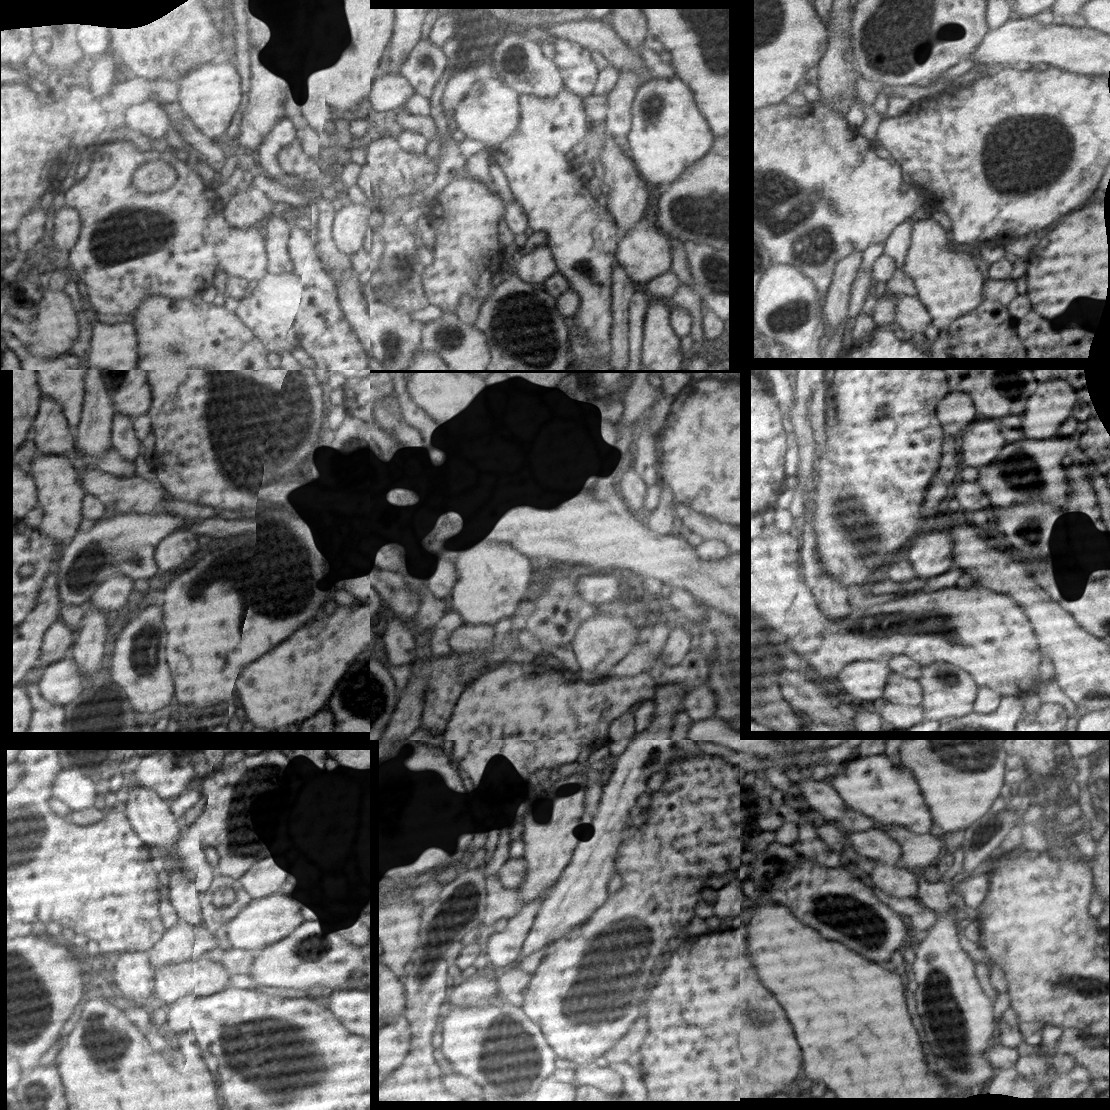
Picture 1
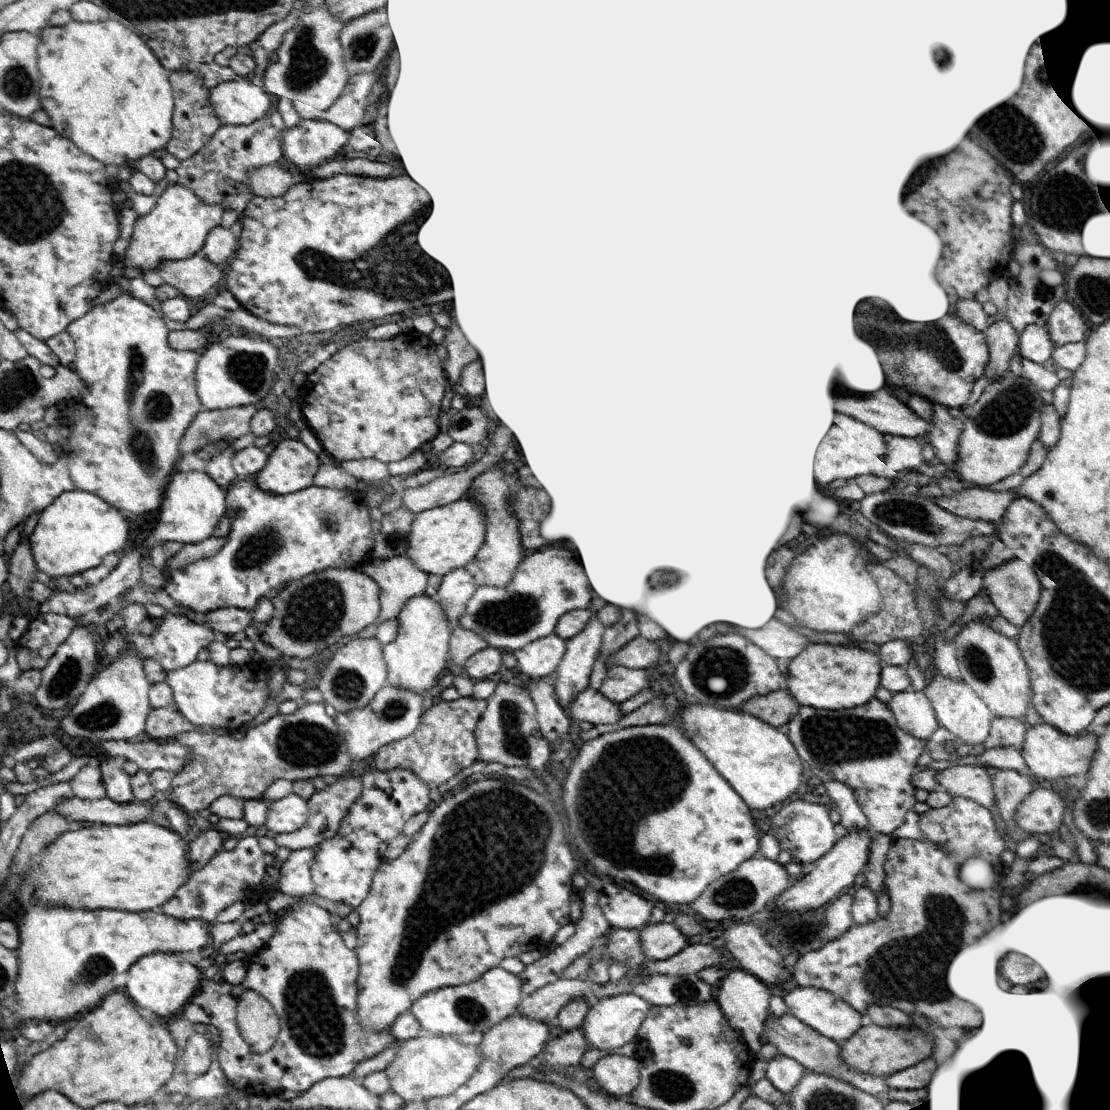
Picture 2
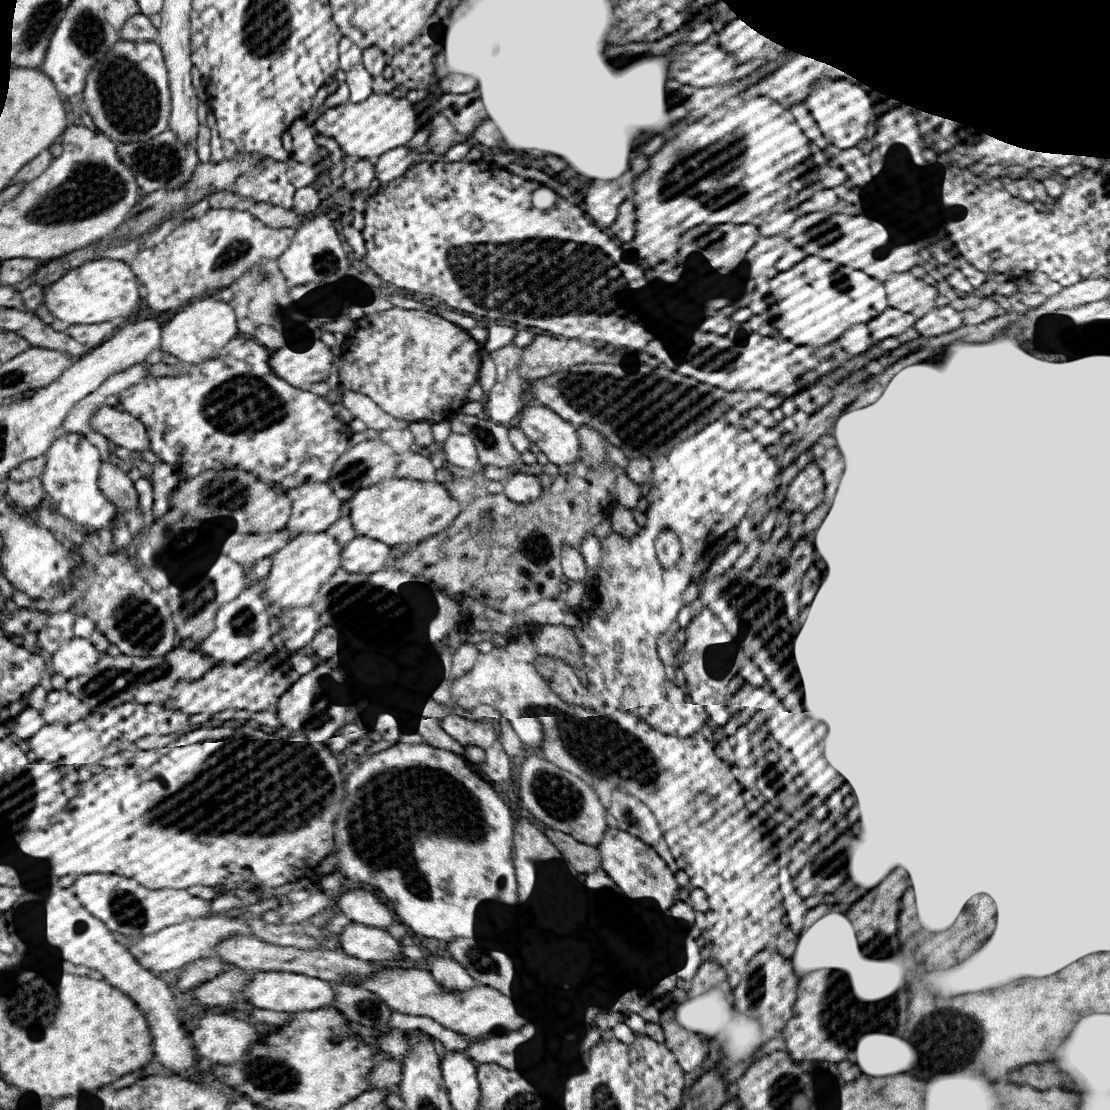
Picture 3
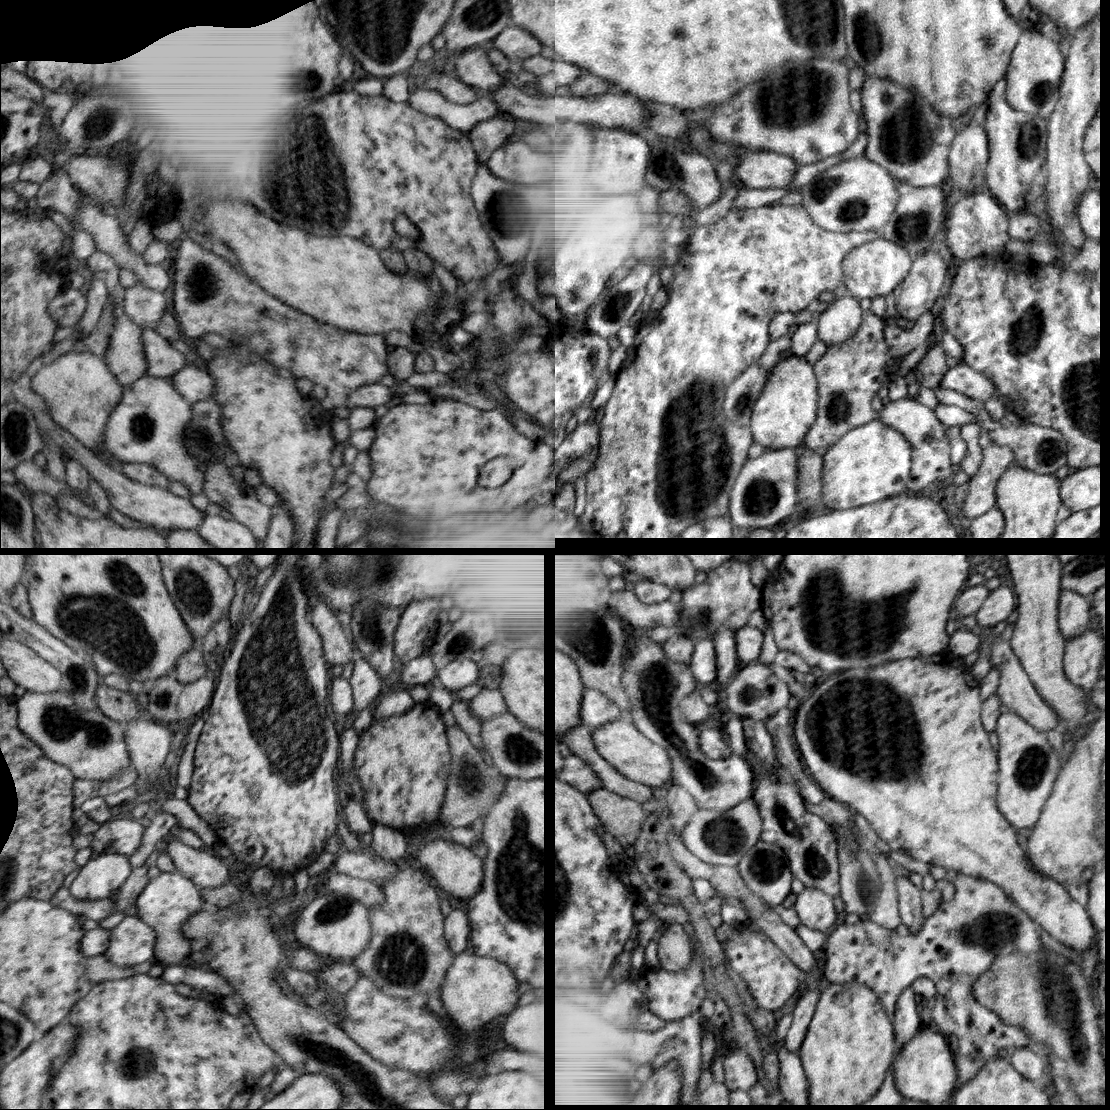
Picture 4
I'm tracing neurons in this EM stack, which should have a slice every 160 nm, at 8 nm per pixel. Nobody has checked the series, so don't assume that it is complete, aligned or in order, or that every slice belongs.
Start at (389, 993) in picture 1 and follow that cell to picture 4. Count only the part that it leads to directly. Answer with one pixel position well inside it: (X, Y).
(768, 169)

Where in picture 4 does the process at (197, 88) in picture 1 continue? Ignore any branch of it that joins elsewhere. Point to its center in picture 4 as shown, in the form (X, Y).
(925, 1069)

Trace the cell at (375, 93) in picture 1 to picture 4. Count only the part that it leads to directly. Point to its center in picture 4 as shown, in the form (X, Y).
(739, 1074)

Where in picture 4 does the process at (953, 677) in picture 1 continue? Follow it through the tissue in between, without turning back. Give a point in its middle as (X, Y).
(200, 591)

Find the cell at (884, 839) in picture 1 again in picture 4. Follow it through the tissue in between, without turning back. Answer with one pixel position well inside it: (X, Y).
(163, 359)

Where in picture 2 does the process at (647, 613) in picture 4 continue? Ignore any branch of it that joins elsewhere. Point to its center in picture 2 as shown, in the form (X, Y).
(571, 678)

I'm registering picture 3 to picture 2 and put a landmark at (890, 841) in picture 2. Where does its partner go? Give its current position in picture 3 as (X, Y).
(607, 1032)

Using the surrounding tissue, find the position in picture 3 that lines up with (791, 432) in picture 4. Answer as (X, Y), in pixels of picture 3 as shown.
(601, 858)

